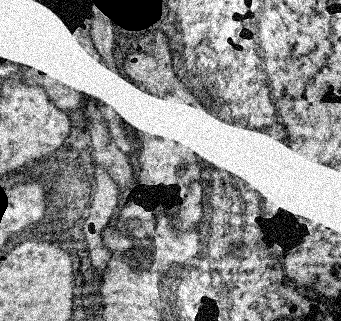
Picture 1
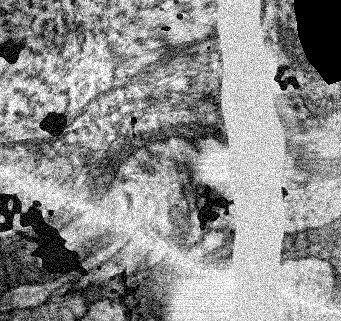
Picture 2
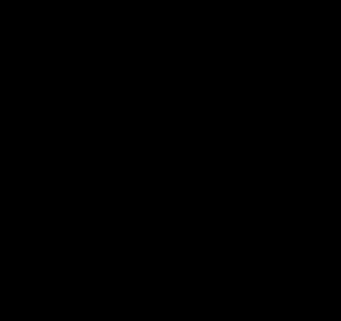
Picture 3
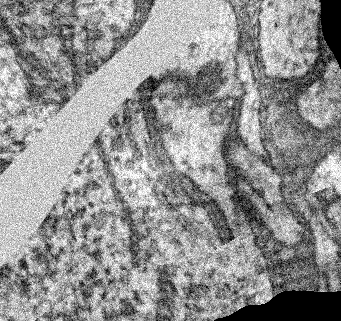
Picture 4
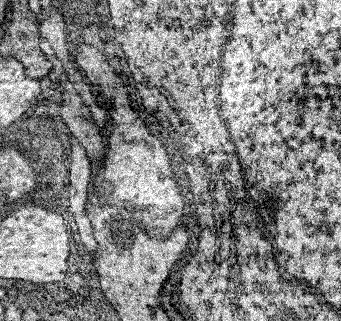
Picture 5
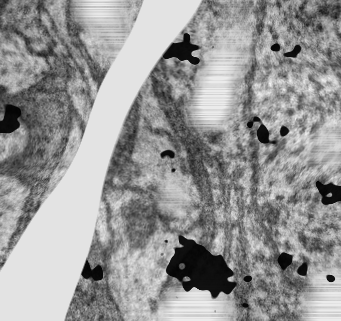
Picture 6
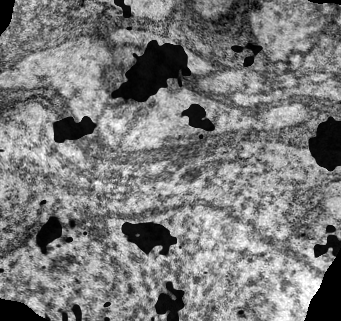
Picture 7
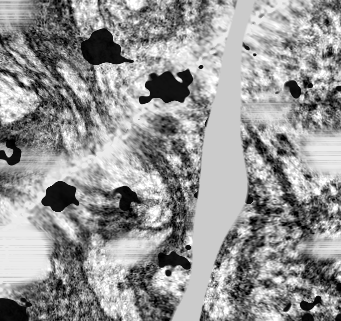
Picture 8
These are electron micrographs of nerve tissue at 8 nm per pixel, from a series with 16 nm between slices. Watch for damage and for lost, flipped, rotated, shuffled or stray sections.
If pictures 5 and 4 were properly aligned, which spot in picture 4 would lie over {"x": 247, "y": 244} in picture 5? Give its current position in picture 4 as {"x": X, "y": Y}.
{"x": 48, "y": 47}

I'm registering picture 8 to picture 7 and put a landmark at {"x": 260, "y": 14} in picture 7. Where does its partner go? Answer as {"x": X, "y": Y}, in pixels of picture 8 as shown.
{"x": 3, "y": 117}

